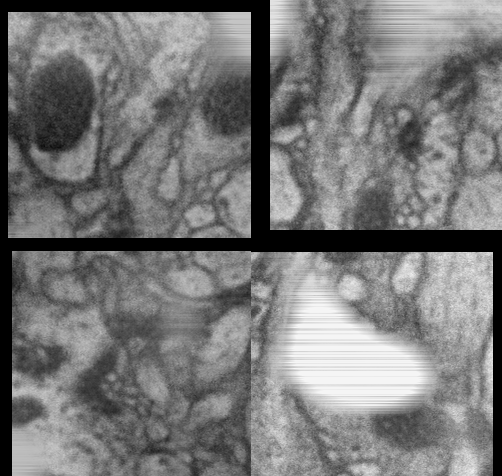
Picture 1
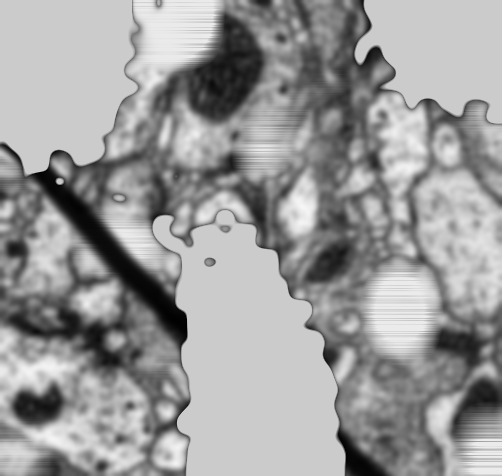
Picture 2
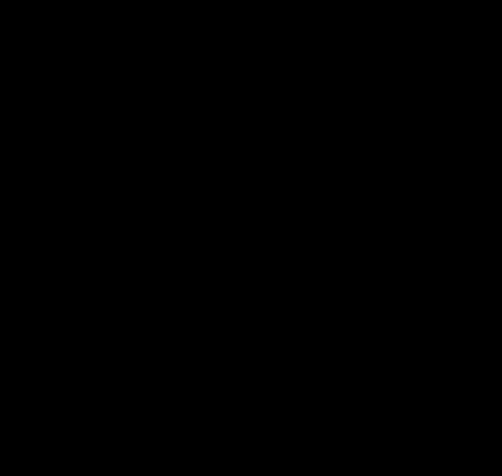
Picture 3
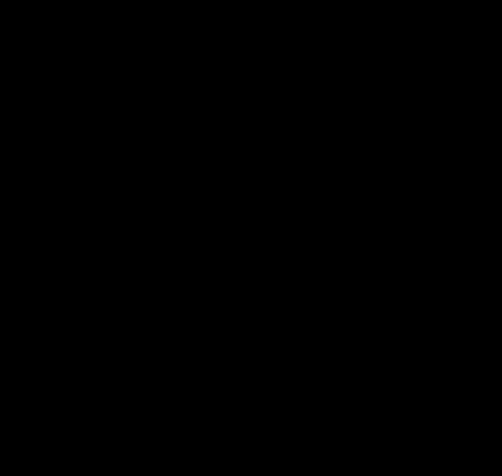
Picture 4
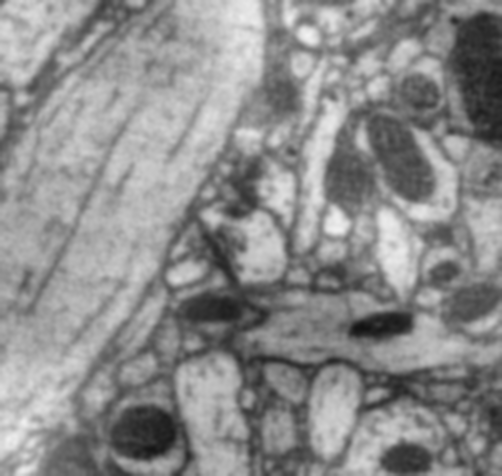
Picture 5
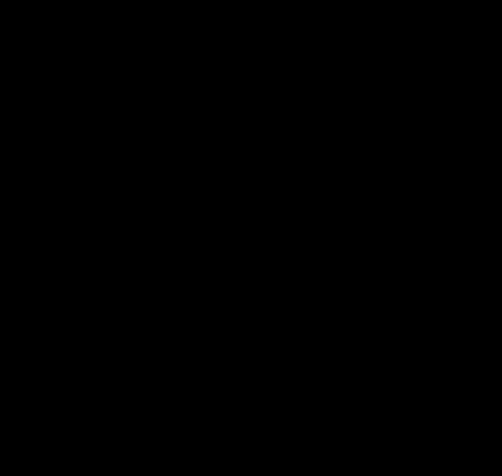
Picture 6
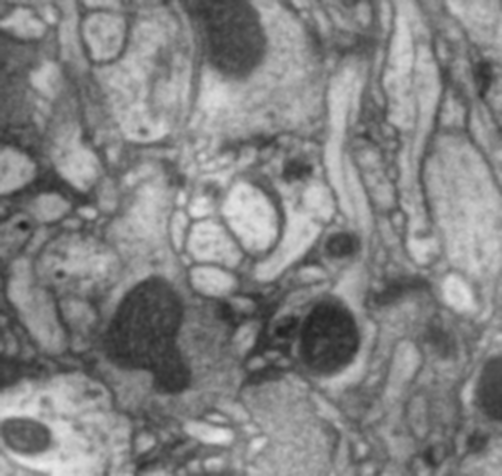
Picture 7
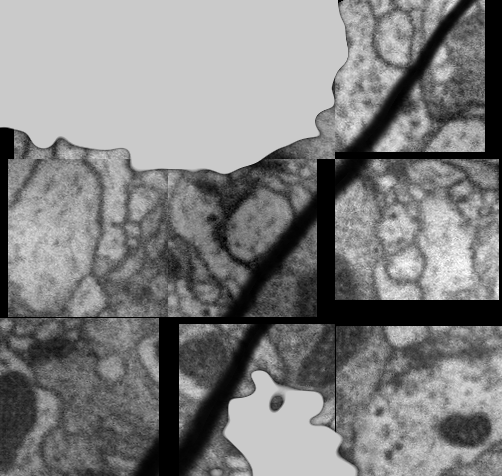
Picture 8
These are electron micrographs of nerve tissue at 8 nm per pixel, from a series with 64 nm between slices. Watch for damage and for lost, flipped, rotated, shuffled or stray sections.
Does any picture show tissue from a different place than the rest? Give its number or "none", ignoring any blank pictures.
5

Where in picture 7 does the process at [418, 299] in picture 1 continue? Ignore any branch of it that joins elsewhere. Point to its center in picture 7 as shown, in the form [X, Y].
[462, 195]

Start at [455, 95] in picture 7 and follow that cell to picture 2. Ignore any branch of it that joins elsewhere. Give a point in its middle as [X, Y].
[448, 151]

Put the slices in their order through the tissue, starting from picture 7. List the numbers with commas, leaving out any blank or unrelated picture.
7, 8, 2, 1

